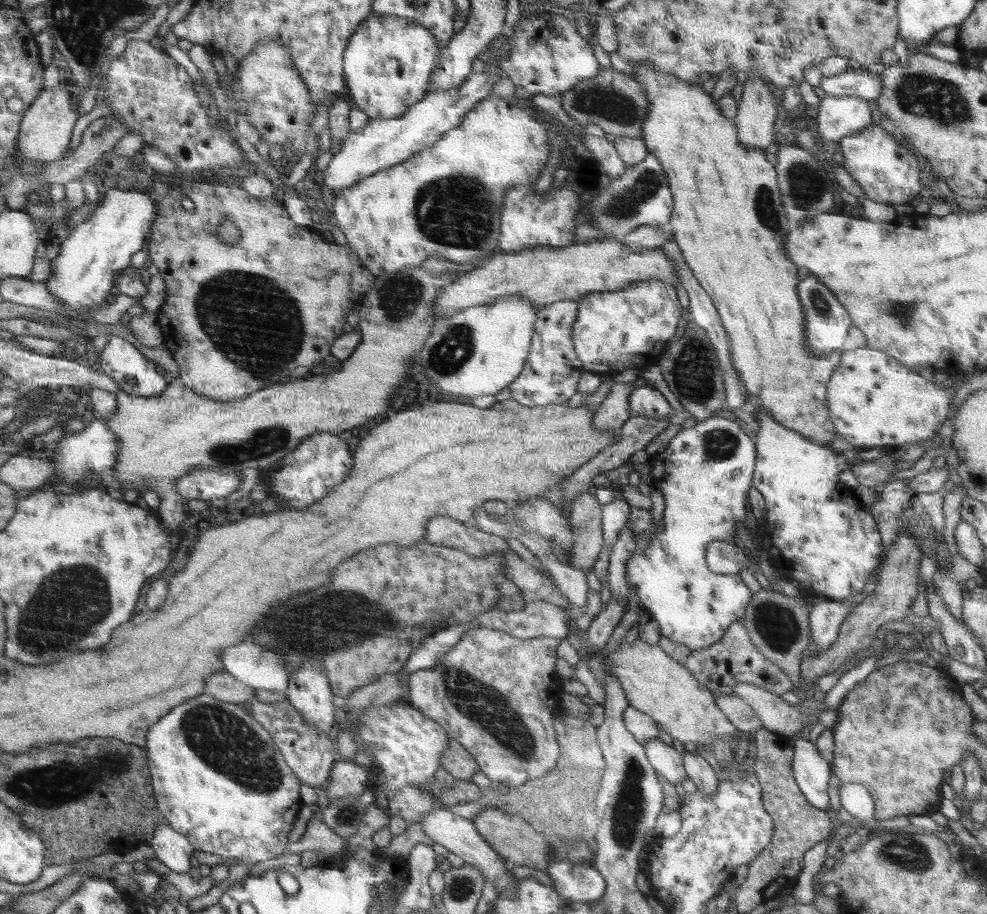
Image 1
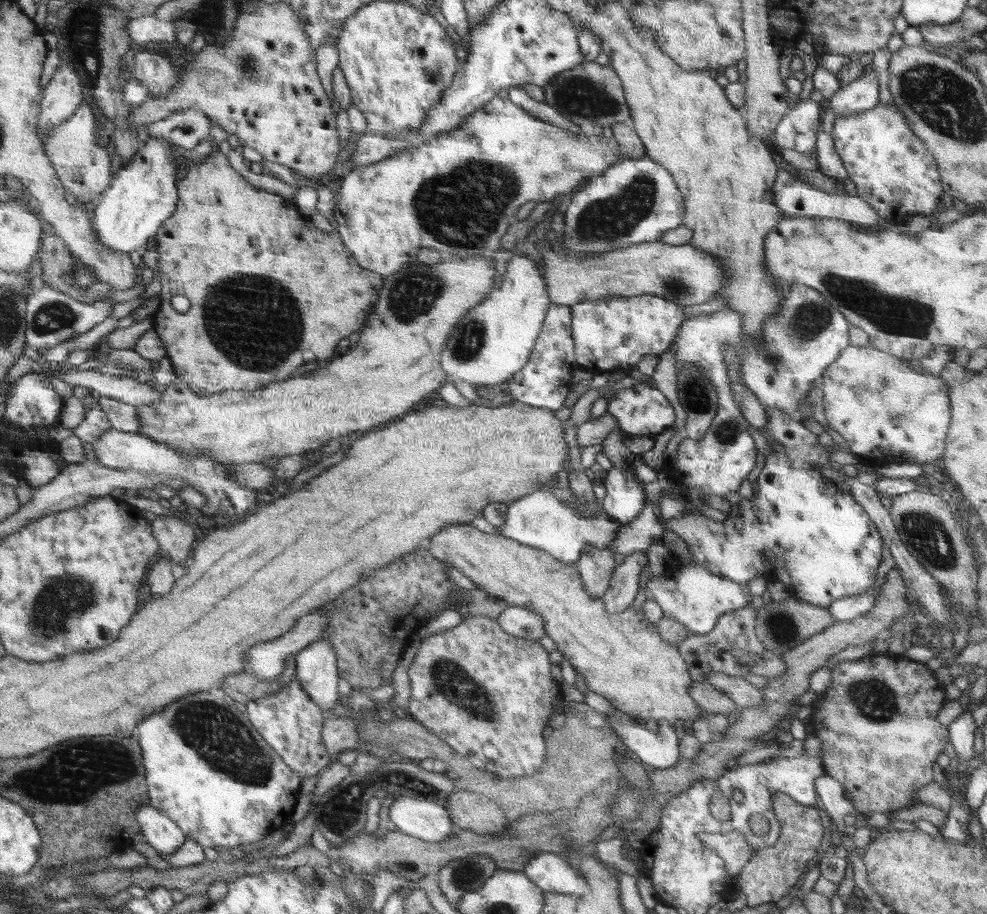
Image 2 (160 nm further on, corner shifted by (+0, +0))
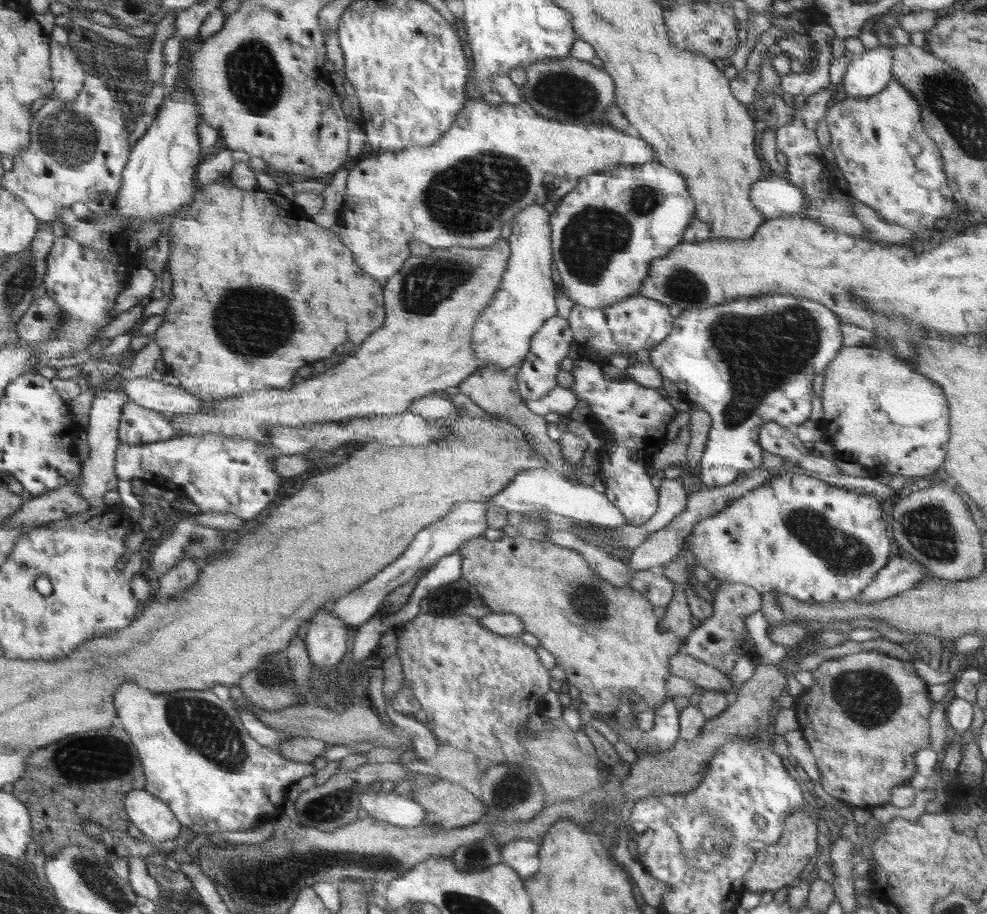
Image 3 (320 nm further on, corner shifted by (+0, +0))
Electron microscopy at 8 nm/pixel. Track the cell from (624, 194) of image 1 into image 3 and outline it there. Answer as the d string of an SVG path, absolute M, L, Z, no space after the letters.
M657 161L646 163L644 165L619 165L612 171L602 171L582 178L579 185L576 186L571 193L564 197L558 206L555 206L555 210L552 213L552 238L555 239L555 265L560 284L571 301L574 301L575 305L584 306L586 308L608 308L624 299L630 297L639 296L640 287L643 285L643 281L649 276L649 262L667 256L672 249L682 243L682 234L684 230L688 230L691 223L695 220L694 212L696 212L695 200L688 192L686 186L686 179L678 174L676 171L671 170L670 167L664 167Z

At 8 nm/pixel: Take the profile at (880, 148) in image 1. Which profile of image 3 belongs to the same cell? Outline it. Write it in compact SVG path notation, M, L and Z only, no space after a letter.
M892 79L878 94L867 96L867 97L846 97L840 102L831 102L830 107L827 109L825 118L823 121L828 127L831 143L829 146L832 148L832 152L836 157L836 164L838 165L838 170L841 172L842 176L847 181L849 185L849 192L854 199L872 207L880 214L880 218L886 220L887 222L902 226L902 228L908 228L908 230L916 230L920 233L920 230L932 230L936 220L938 218L946 218L949 214L957 210L955 200L953 199L952 192L948 186L946 176L944 176L944 170L942 166L942 156L936 148L936 144L930 140L930 136L924 130L923 122L921 121L921 108L919 102L910 94L909 90L906 90L896 79Z

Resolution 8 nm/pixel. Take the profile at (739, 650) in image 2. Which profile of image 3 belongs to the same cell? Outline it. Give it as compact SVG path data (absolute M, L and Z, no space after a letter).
M721 581L715 592L712 615L682 640L682 649L679 650L679 653L684 656L692 656L725 675L728 675L737 661L743 657L751 658L758 665L758 650L743 620L752 612L760 610L760 604L761 594L751 586Z

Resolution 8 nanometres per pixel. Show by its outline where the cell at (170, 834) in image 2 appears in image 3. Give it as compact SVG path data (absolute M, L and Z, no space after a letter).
M132 790L132 792L128 794L126 803L128 818L131 818L132 824L137 826L138 830L147 837L159 841L171 841L182 832L182 823L175 817L171 807L147 790Z

